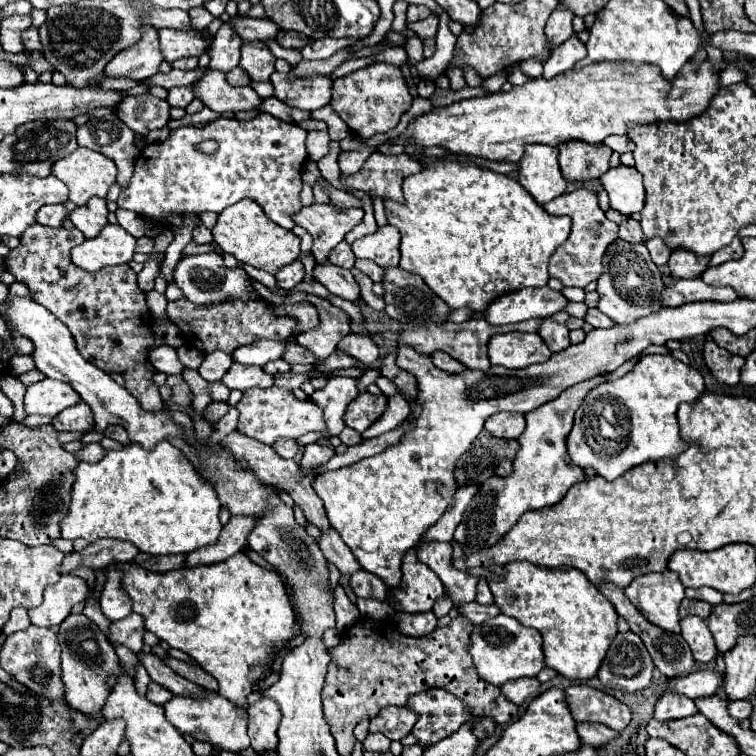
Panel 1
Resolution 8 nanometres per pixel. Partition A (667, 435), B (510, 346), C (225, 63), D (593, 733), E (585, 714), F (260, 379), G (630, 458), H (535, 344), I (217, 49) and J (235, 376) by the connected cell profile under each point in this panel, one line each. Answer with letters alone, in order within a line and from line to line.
A G
B H
C I
D
E
F J

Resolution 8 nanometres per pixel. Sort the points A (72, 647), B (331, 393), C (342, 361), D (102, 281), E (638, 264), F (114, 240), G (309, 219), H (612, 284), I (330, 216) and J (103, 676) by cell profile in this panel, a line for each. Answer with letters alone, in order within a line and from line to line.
A J
B
C
D
E H
F
G I

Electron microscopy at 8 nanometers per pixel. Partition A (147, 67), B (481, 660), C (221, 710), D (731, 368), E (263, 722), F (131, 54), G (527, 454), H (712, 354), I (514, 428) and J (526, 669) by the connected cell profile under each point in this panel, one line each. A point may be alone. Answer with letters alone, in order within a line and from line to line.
A F
B J
C
D H
E
G
I

